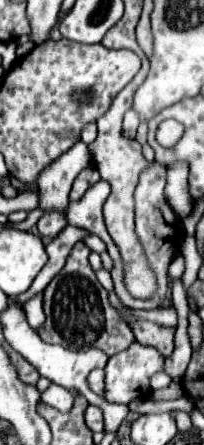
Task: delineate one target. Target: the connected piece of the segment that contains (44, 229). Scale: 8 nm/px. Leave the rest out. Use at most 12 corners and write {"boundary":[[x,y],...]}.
{"boundary":[[50,212],[38,220],[38,232],[56,238],[68,220],[60,212]]}

